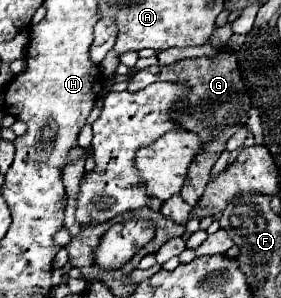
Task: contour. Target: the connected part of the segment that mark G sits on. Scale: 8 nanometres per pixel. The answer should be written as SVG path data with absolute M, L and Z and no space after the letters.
M222 50L222 54L214 60L208 58L188 58L188 60L180 60L174 62L170 66L148 66L140 72L136 72L136 76L132 78L128 90L142 90L144 86L148 86L150 82L156 80L168 80L168 82L184 82L188 86L192 86L190 94L186 98L182 98L180 102L176 102L174 106L174 120L190 132L196 132L202 142L206 142L206 152L200 154L190 170L188 170L188 178L186 178L186 186L182 188L182 198L184 202L188 202L190 206L196 206L200 196L204 194L208 176L210 176L210 168L214 166L216 158L226 150L226 142L228 138L246 124L246 110L250 108L250 98L246 96L240 72L238 72L238 64L232 52Z

